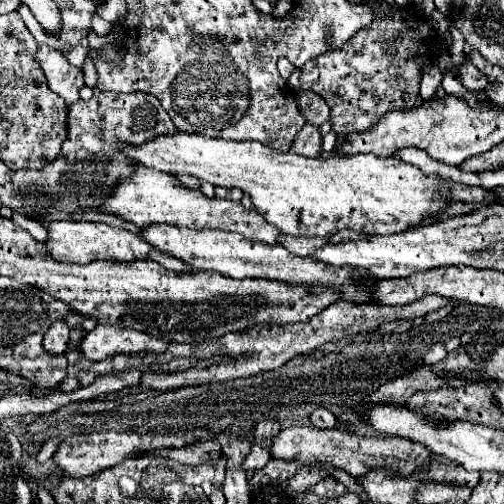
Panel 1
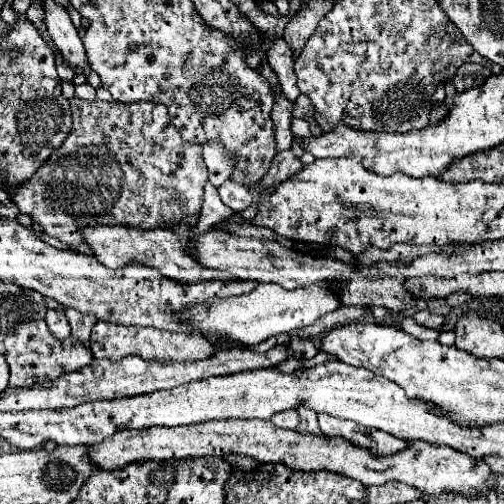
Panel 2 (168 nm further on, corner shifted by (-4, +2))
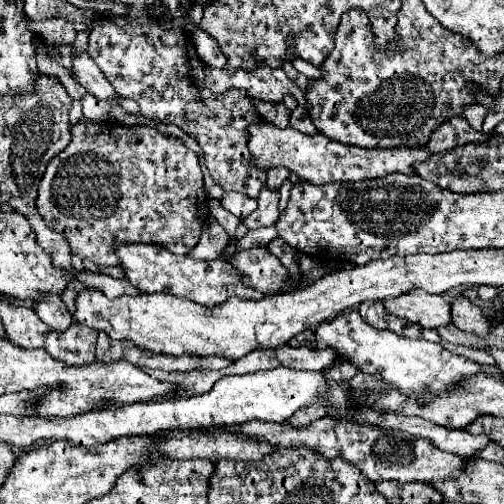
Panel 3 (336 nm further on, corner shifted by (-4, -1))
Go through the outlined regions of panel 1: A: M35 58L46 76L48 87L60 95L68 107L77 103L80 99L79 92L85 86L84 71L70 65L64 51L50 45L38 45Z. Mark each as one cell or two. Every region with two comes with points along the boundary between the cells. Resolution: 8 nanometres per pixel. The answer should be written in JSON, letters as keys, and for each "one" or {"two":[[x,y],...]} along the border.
{"A":"one"}

